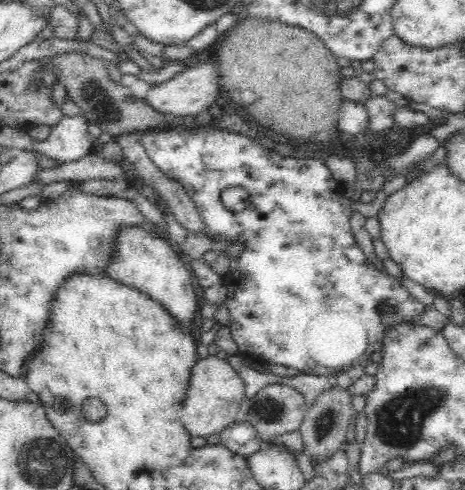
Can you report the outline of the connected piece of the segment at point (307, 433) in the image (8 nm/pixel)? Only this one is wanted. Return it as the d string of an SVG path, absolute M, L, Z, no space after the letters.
M337 386L320 392L314 405L307 409L299 431L303 442L302 450L306 454L310 454L312 462L324 462L326 464L329 456L340 449L343 442L347 442L348 422L355 412L352 409L350 397L348 391Z

